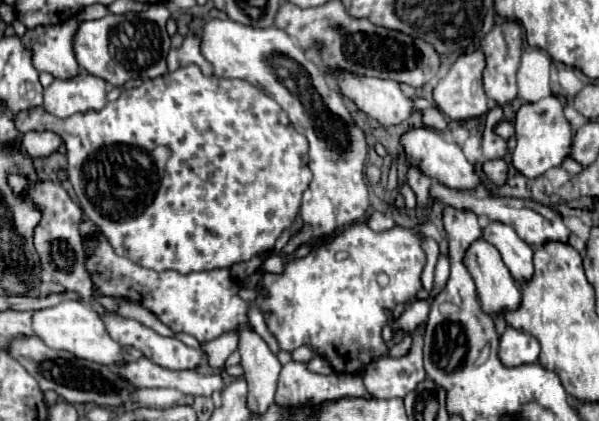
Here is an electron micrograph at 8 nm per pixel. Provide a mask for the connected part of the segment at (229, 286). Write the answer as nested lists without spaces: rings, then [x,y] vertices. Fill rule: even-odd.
[[[81,219],[79,231],[85,247],[85,269],[101,295],[133,301],[149,309],[159,321],[163,321],[175,333],[193,335],[199,343],[211,341],[227,331],[233,331],[249,323],[247,313],[255,303],[239,297],[239,281],[231,275],[229,269],[199,271],[189,275],[179,275],[175,271],[157,273],[153,269],[145,269],[133,263],[129,257],[117,255],[93,221]],[[85,235],[93,235],[93,243],[85,243]]]

